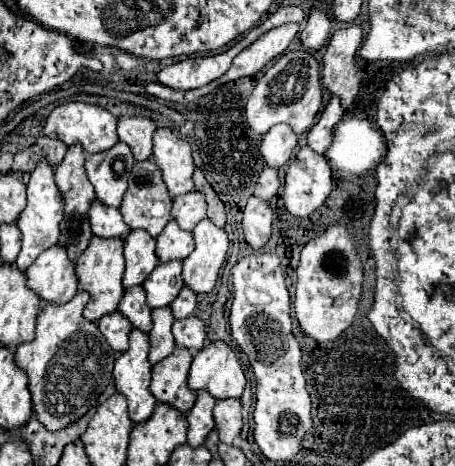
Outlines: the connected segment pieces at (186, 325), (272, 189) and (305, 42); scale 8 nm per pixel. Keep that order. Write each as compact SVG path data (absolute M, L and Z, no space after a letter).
M196 315L174 321L172 335L174 335L176 345L182 349L190 349L190 353L198 353L206 341L204 323Z
M266 167L266 169L260 173L260 177L258 177L258 183L256 183L256 187L254 187L254 197L262 199L262 201L270 201L270 199L276 195L278 187L280 187L278 171Z
M316 9L306 27L300 31L300 43L306 51L320 51L328 43L330 35L330 19L322 9Z

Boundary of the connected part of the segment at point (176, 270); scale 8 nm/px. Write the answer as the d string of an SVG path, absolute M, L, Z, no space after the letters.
M168 261L156 265L156 269L144 283L146 303L150 309L166 307L178 297L180 289L184 287L180 273L182 273L182 261Z

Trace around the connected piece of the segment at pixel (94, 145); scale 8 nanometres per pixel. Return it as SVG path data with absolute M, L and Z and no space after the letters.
M72 101L72 103L64 103L58 105L46 119L44 125L44 135L50 139L60 139L64 145L76 145L80 143L82 149L88 155L100 153L110 149L112 145L118 143L118 135L116 135L116 117L112 113L108 113L102 107L96 105L88 105L88 103L80 103L80 101Z

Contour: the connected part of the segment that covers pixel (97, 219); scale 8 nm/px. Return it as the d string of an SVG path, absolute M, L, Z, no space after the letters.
M94 201L90 207L90 225L92 225L92 233L104 239L114 239L114 237L122 239L130 231L130 227L122 221L118 209L106 207L98 201Z

